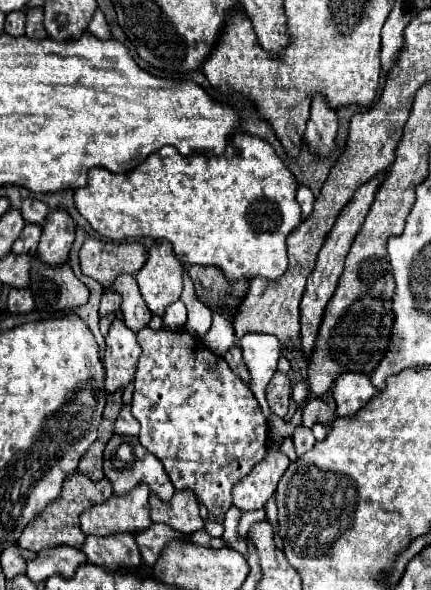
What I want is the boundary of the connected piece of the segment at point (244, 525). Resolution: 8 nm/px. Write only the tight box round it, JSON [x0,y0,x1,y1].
[238,508,266,539]

